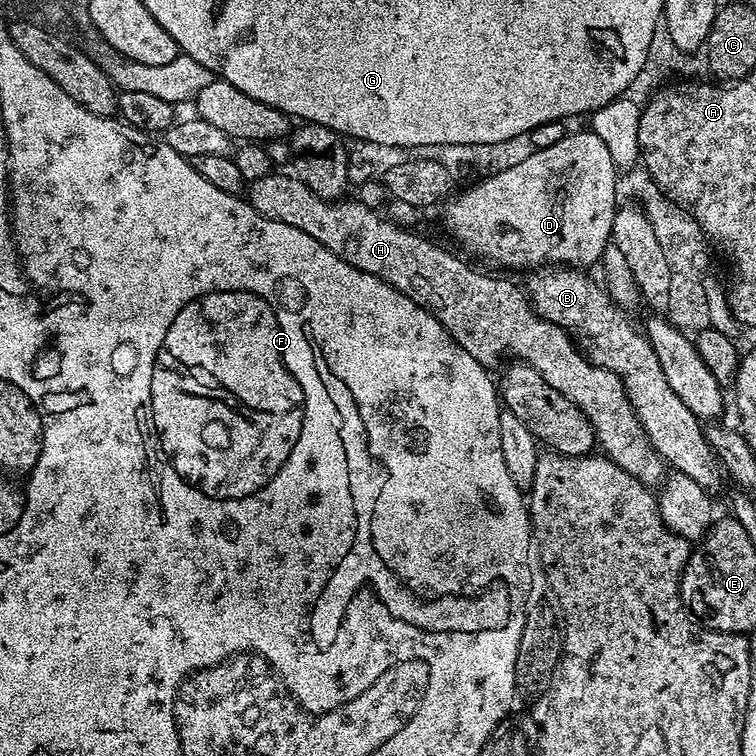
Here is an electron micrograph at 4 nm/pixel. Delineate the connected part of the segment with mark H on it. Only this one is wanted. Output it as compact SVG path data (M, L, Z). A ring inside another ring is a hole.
M269 174L251 181L246 199L255 212L262 214L267 220L286 222L286 226L294 226L294 230L302 230L310 234L310 238L322 242L322 246L326 246L330 254L338 254L342 262L366 274L374 274L374 278L406 294L406 298L410 298L415 304L425 308L434 318L438 318L438 322L447 330L450 338L454 338L454 342L458 342L458 346L462 346L462 350L466 350L466 354L474 357L479 364L493 366L492 364L498 363L503 356L509 356L507 359L512 362L528 363L538 374L546 378L546 382L550 382L550 386L554 386L554 390L570 398L570 402L574 402L574 406L578 406L578 410L586 414L603 455L613 460L618 467L626 470L626 474L630 474L645 486L653 486L652 484L656 483L659 485L665 479L666 465L646 438L636 417L636 409L628 401L620 376L593 364L565 329L551 324L549 320L542 319L536 313L529 297L523 291L520 293L508 280L495 280L494 277L487 276L486 273L479 272L468 264L463 264L454 253L431 244L426 237L415 236L414 233L407 232L406 229L399 228L388 220L383 220L379 216L381 214L379 211L367 208L360 203L359 199L323 200L314 194L314 190L310 190L301 180L296 179L295 175L276 175Z

